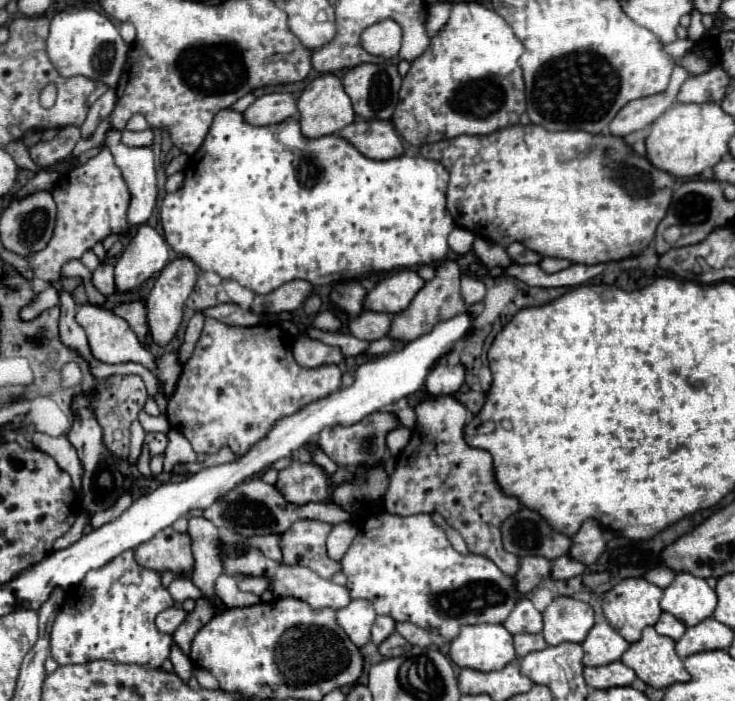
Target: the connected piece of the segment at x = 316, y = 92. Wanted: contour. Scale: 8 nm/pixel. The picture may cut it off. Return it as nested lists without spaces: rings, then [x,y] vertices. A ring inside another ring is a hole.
[[[334,74],[318,76],[316,80],[312,80],[308,84],[308,88],[298,98],[298,112],[300,112],[300,120],[298,120],[300,130],[302,130],[302,136],[306,136],[306,138],[320,138],[320,136],[336,134],[344,126],[354,122],[354,118],[356,118],[350,98],[346,96],[342,82]]]

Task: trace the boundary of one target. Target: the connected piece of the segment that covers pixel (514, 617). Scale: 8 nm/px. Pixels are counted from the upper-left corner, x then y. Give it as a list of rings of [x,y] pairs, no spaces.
[[[522,598],[516,602],[514,610],[502,624],[510,634],[520,632],[540,632],[542,630],[542,614],[534,608],[534,604],[528,598]]]

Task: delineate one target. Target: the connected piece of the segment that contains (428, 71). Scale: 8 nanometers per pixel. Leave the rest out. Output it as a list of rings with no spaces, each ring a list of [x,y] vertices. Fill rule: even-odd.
[[[456,2],[446,26],[432,38],[428,50],[412,62],[402,82],[400,102],[392,116],[396,130],[406,142],[422,146],[456,138],[460,134],[490,134],[518,124],[526,110],[522,68],[518,64],[522,52],[522,42],[514,36],[512,28],[506,24],[506,20],[502,20],[502,16],[476,2]]]

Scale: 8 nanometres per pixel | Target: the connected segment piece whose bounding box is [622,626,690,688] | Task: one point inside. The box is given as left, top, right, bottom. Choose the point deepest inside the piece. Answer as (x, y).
(653, 658)

